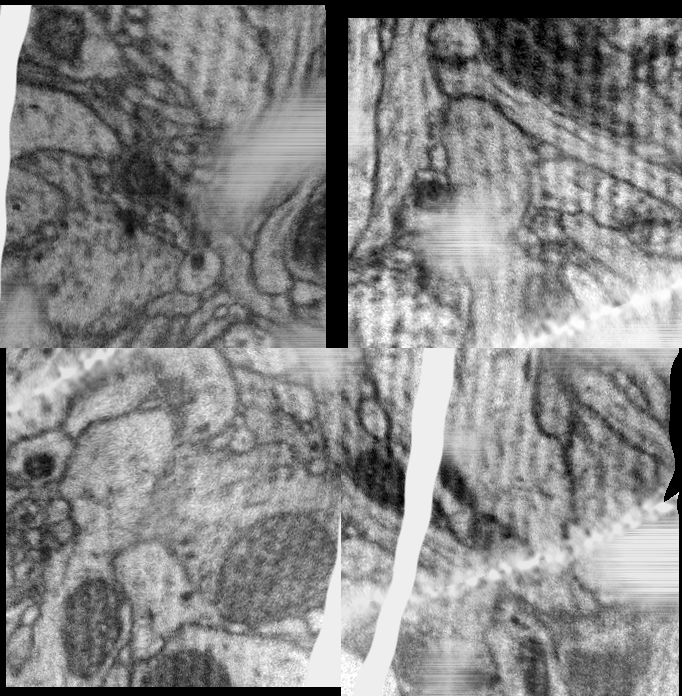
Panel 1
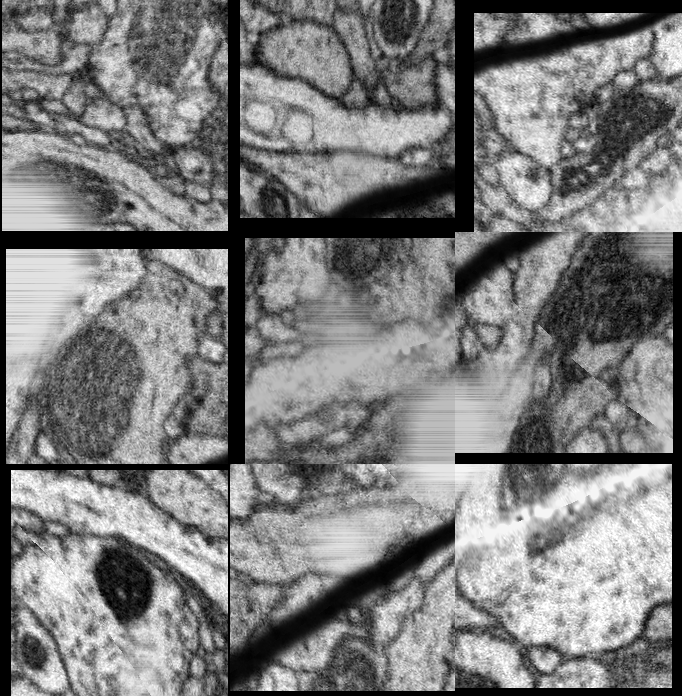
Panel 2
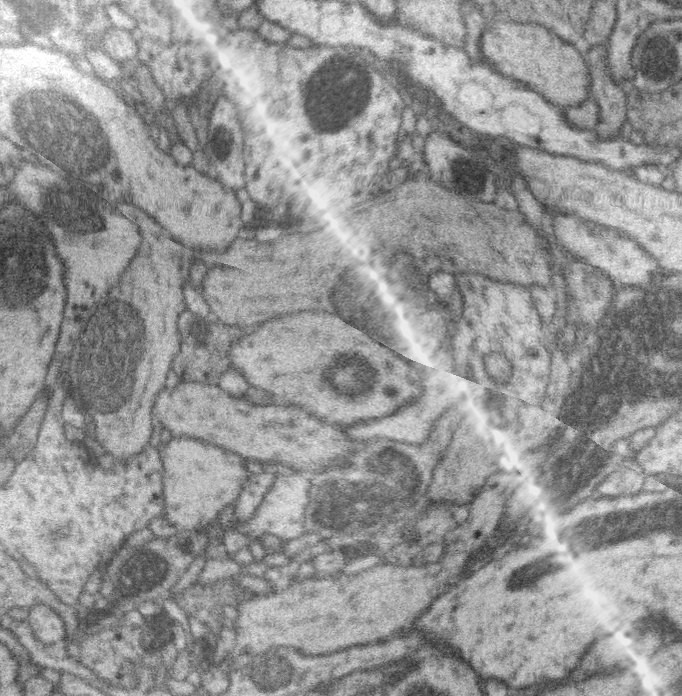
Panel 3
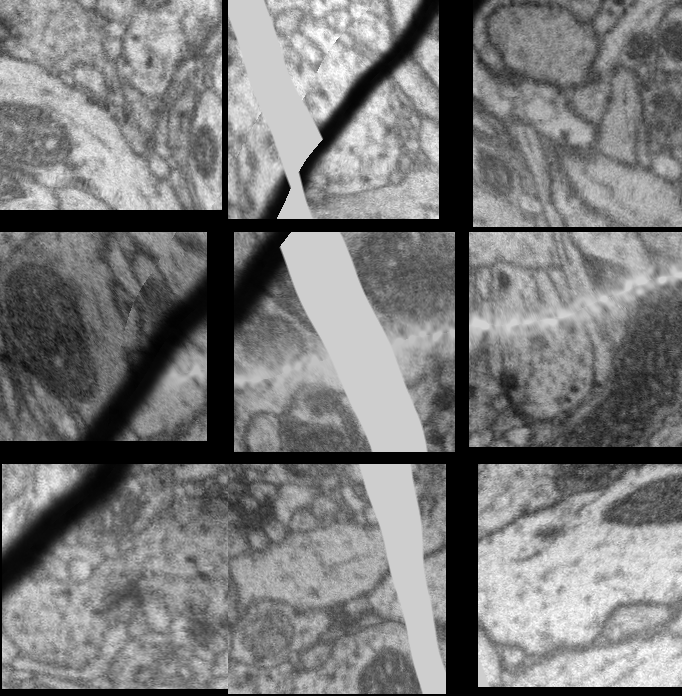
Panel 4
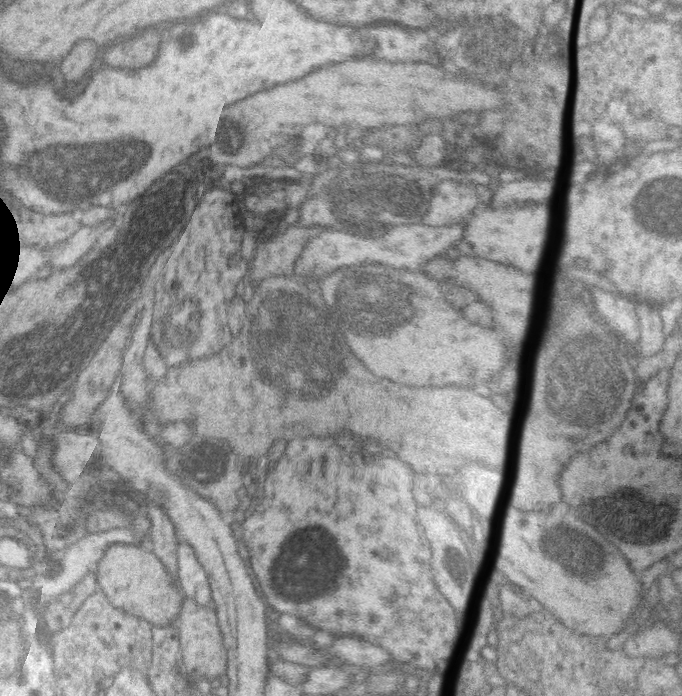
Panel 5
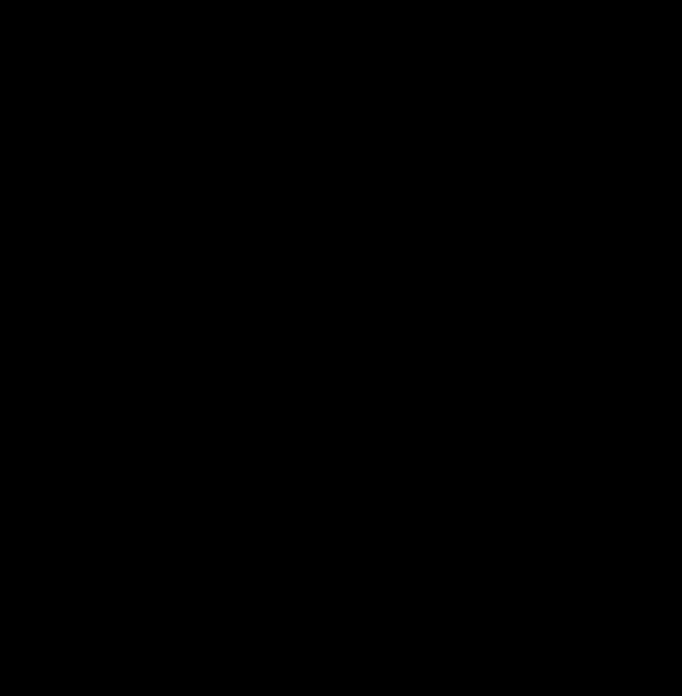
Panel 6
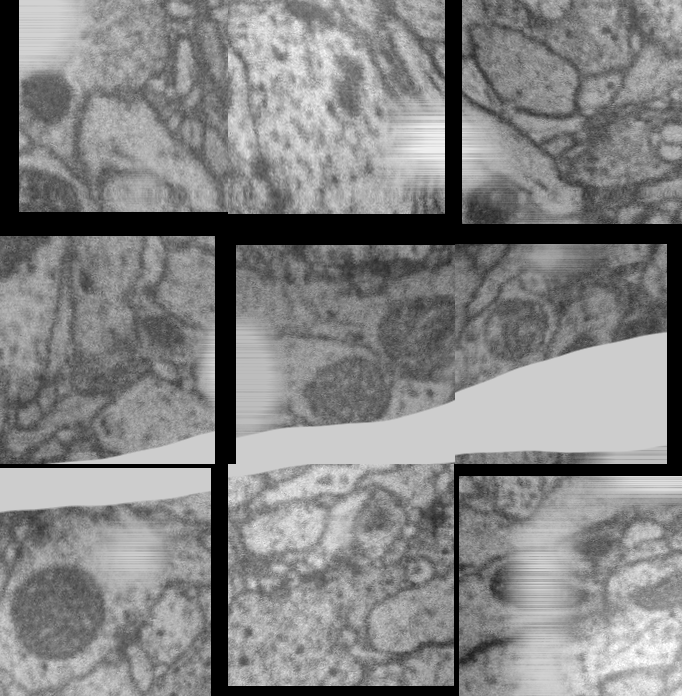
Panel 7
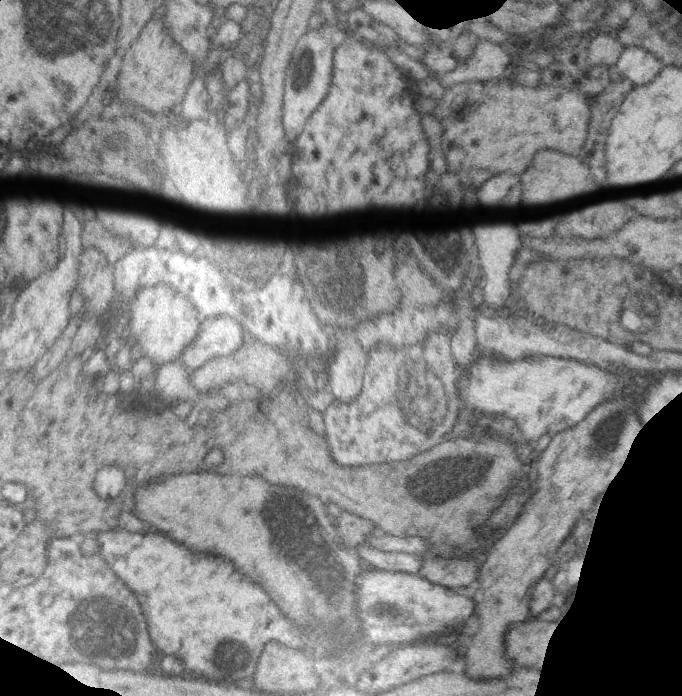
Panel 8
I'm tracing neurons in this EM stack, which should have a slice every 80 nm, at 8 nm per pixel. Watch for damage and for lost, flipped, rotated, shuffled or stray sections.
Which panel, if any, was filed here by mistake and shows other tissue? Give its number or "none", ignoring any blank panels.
none

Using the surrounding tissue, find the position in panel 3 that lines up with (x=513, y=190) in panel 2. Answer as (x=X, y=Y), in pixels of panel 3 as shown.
(x=39, y=625)

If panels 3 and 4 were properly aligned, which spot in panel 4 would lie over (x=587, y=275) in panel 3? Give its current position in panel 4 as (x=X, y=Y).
(x=599, y=267)

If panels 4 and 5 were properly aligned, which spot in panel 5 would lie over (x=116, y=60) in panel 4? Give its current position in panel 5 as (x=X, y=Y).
(x=497, y=628)

